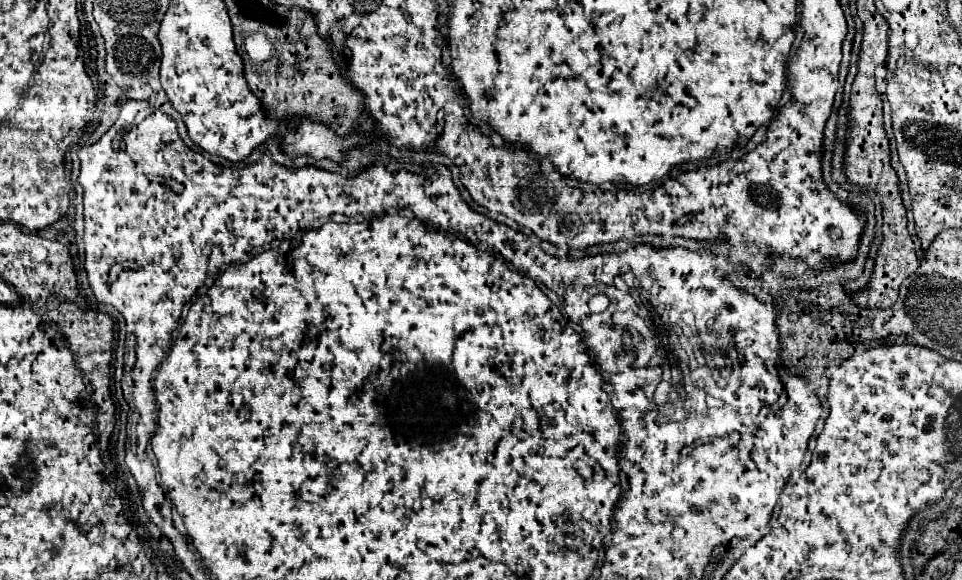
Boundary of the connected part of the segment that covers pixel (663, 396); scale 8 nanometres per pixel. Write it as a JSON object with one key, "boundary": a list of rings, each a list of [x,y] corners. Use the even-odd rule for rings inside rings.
{"boundary":[[[659,377],[659,383],[655,390],[655,403],[662,404],[663,400],[669,400],[672,386],[668,381]]]}

